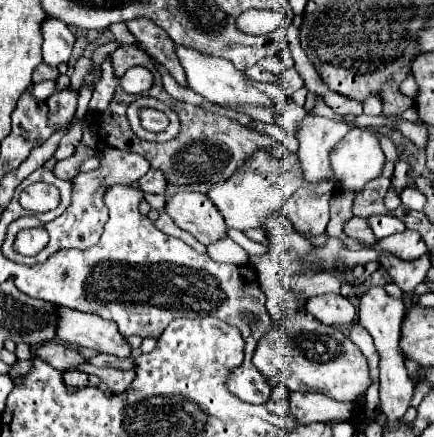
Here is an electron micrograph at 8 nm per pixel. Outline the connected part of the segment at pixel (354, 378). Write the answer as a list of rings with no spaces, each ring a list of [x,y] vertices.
[[[308,311],[288,313],[278,325],[274,323],[266,339],[260,339],[254,351],[254,367],[266,381],[286,385],[288,391],[318,391],[336,401],[358,401],[372,385],[368,359],[336,327],[320,323]]]

